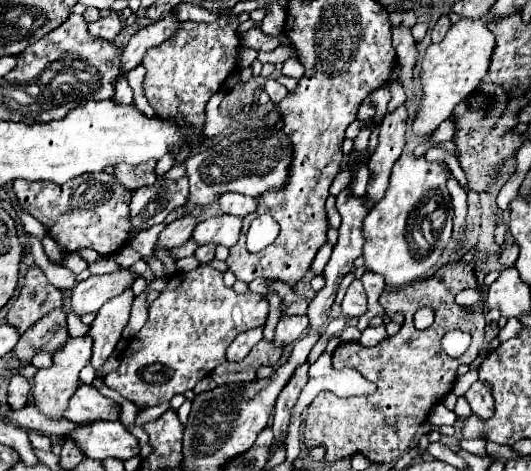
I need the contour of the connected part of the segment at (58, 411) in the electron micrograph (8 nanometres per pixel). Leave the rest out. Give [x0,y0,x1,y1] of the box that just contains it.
[33,337,91,419]

